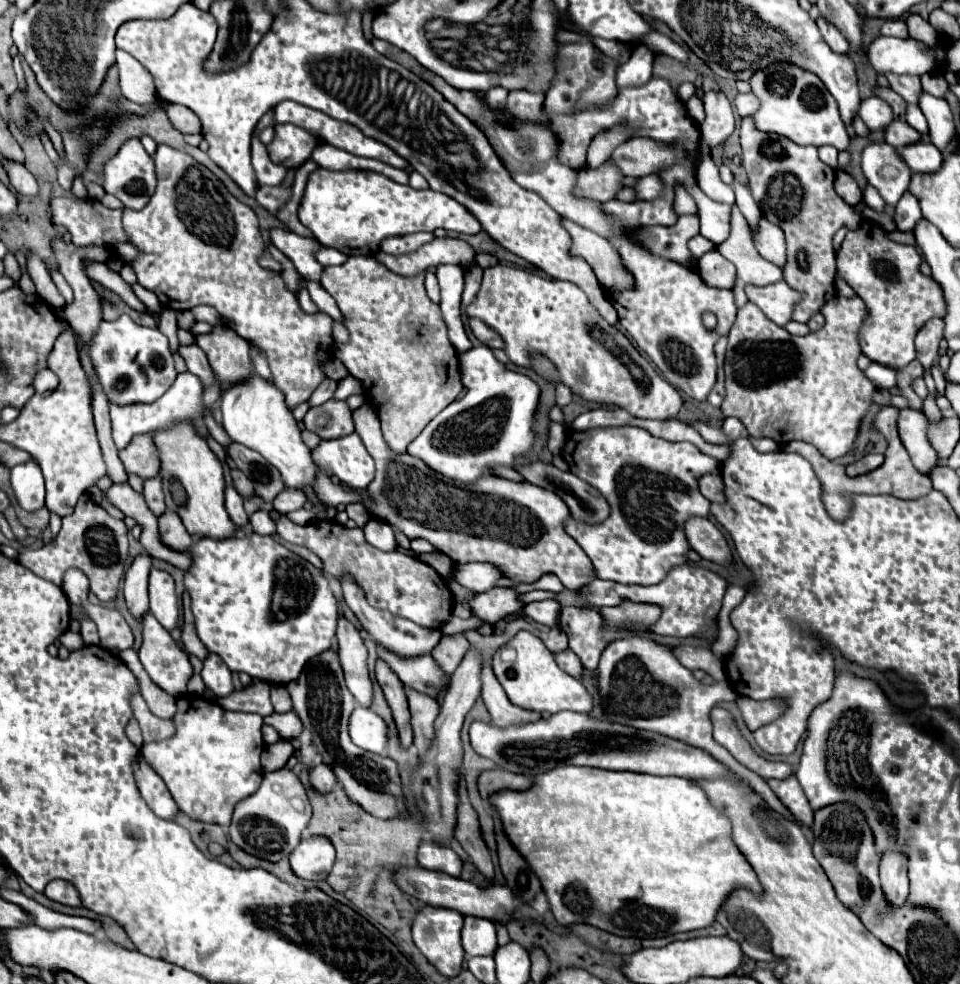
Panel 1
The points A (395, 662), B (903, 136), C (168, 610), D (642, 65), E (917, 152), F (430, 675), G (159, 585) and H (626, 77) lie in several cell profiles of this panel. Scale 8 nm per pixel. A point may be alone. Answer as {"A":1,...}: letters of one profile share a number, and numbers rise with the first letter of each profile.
{"A":1,"B":2,"C":3,"D":4,"E":5,"F":1,"G":3,"H":4}

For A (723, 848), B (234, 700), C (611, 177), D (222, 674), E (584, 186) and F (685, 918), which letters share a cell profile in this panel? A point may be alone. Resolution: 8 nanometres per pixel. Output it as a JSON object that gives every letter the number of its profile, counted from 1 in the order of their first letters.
{"A":1,"B":2,"C":3,"D":4,"E":3,"F":1}

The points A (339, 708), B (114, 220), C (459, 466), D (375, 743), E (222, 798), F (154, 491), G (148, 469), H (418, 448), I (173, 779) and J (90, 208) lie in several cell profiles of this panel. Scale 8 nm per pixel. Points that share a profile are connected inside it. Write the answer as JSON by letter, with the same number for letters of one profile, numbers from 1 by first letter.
{"A":1,"B":2,"C":3,"D":4,"E":5,"F":6,"G":7,"H":3,"I":5,"J":2}

